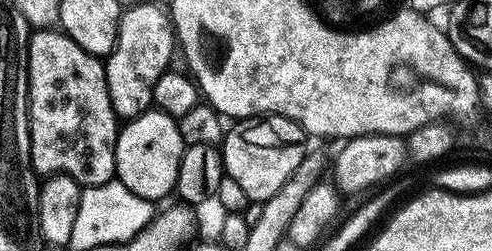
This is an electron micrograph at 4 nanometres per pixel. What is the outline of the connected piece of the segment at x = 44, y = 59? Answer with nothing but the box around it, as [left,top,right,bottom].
[27,28,121,187]

